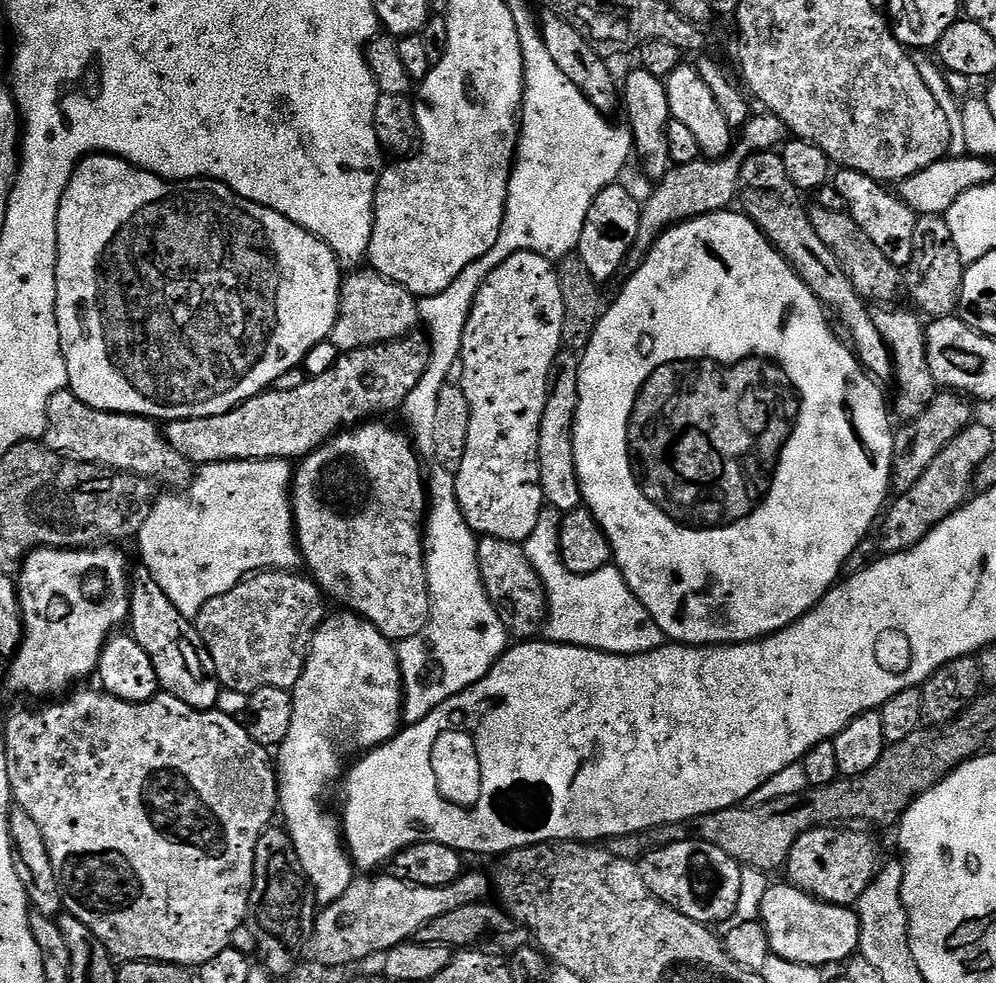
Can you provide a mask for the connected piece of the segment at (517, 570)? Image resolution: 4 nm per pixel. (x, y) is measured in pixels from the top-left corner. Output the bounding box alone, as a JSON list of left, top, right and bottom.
[476,536,546,637]

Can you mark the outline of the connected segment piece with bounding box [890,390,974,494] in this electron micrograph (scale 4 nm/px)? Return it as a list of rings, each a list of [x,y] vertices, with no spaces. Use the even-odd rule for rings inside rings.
[[[951,390],[941,391],[932,399],[930,406],[926,406],[926,410],[918,414],[918,418],[901,423],[895,429],[892,438],[892,482],[890,485],[893,493],[899,494],[910,490],[914,482],[918,482],[922,474],[926,474],[930,462],[934,462],[934,458],[938,458],[938,454],[942,454],[942,450],[946,450],[946,446],[954,442],[954,438],[961,430],[973,423],[972,408],[967,402],[969,403],[963,395]]]

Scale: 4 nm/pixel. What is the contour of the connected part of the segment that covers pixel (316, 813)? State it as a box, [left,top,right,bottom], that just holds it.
[274,610,404,906]

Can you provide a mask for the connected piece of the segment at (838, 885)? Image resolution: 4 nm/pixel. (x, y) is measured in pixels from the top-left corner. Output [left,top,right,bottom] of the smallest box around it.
[786,826,882,905]

